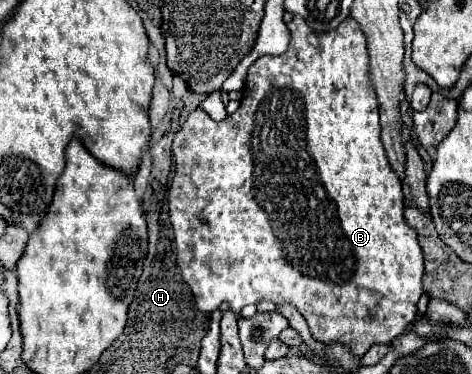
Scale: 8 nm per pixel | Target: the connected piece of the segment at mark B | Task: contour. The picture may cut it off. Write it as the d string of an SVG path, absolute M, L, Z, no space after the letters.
M293 17L293 21L287 27L291 33L289 49L285 51L285 55L279 57L265 55L249 67L243 87L241 107L233 115L227 115L227 119L217 123L205 111L195 109L173 139L175 177L169 191L169 217L175 233L177 265L183 273L185 283L191 287L195 295L197 307L205 313L219 309L223 301L231 305L233 313L239 313L245 305L259 303L261 299L273 303L291 303L305 317L313 339L323 343L339 341L351 347L355 355L365 355L371 345L391 343L393 339L401 337L415 321L417 301L423 295L421 245L417 239L417 231L413 231L413 227L405 223L401 181L391 169L385 149L379 141L381 137L379 103L369 83L369 73L367 73L369 59L361 27L351 17L347 17L337 29L327 33L311 31L301 17Z

